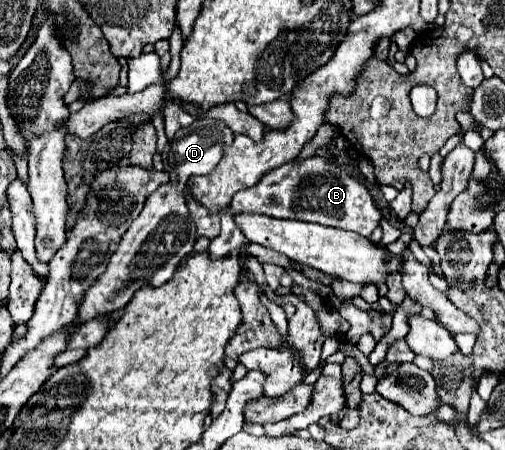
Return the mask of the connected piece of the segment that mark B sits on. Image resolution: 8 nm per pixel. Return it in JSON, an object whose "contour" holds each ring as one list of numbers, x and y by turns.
{"contour":[[325,154,305,158,305,160,291,160,263,174,263,178,255,186,247,190,239,190,233,196,229,208,221,212,221,234,213,238,207,248,207,254,213,260,229,256,231,252,239,250,246,241,241,230,235,228,235,222,233,222,235,212,259,212,273,218,317,222,331,228,353,230,365,238,371,236,371,232,379,226,379,220,381,220,381,212,375,208,367,186,357,176,341,170]]}

